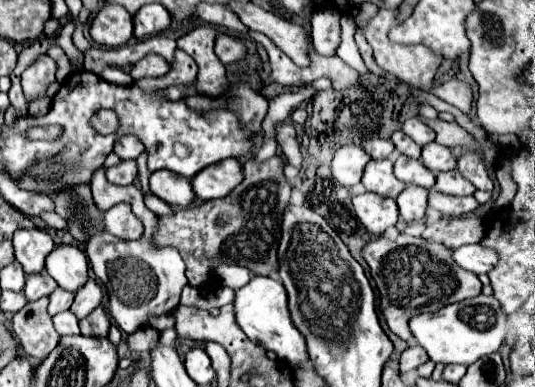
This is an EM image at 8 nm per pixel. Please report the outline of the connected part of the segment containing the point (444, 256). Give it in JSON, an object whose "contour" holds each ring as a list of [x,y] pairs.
{"contour":[[[399,234],[397,238],[379,236],[363,248],[363,258],[371,268],[371,276],[379,290],[379,308],[387,320],[391,332],[403,338],[409,346],[417,344],[407,322],[417,314],[431,314],[443,306],[473,298],[481,294],[479,278],[463,270],[453,260],[453,250],[439,242]]]}

